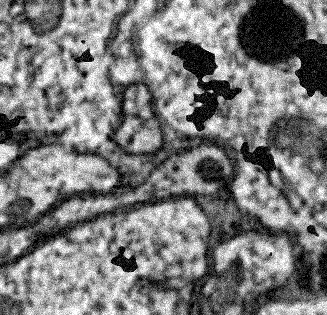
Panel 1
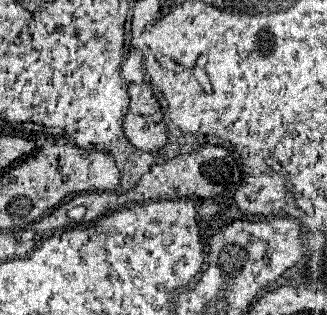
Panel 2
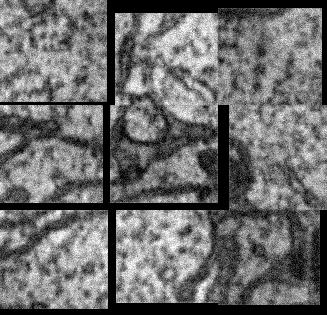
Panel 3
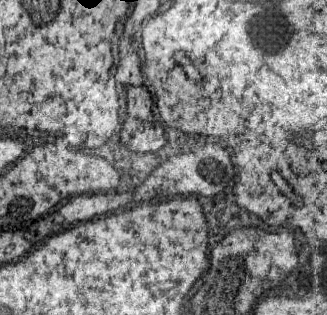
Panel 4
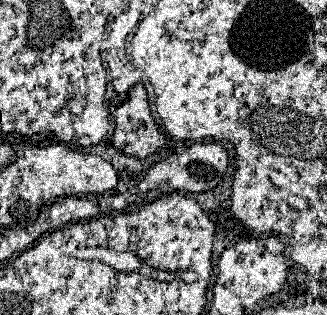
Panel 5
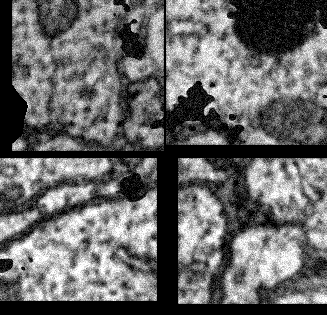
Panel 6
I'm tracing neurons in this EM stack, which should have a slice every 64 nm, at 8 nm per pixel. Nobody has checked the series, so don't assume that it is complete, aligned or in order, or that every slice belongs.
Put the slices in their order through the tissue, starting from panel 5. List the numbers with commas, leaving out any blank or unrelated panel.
5, 6, 1, 4, 3, 2

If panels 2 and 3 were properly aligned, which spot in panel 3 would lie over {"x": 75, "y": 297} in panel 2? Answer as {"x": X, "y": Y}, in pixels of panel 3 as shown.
{"x": 74, "y": 291}

